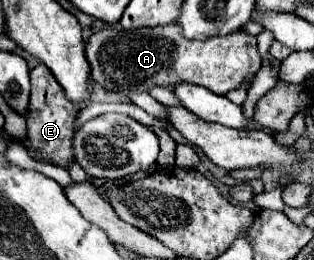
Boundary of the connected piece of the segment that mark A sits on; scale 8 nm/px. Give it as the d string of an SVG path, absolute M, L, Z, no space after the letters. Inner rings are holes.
M179 25L143 27L133 31L105 29L91 35L85 53L91 65L91 77L107 91L123 95L147 91L151 85L177 85L179 81L189 81L225 95L239 87L241 81L253 79L261 69L257 39L243 29L205 41L185 39Z

